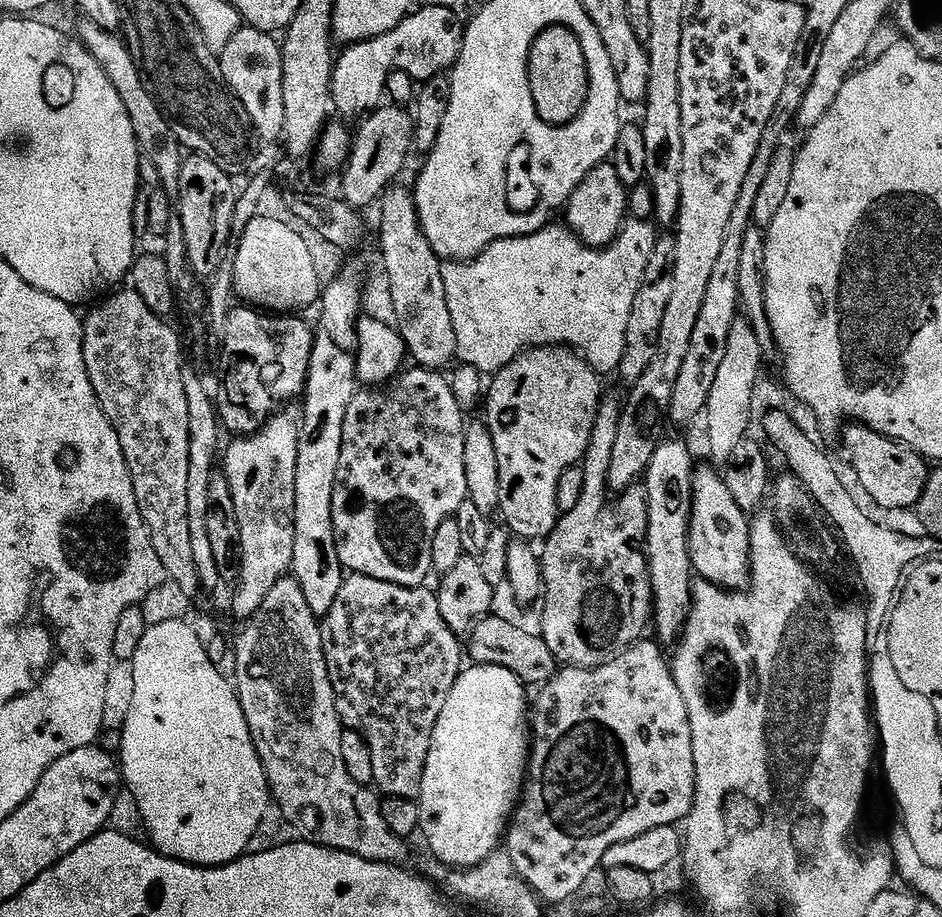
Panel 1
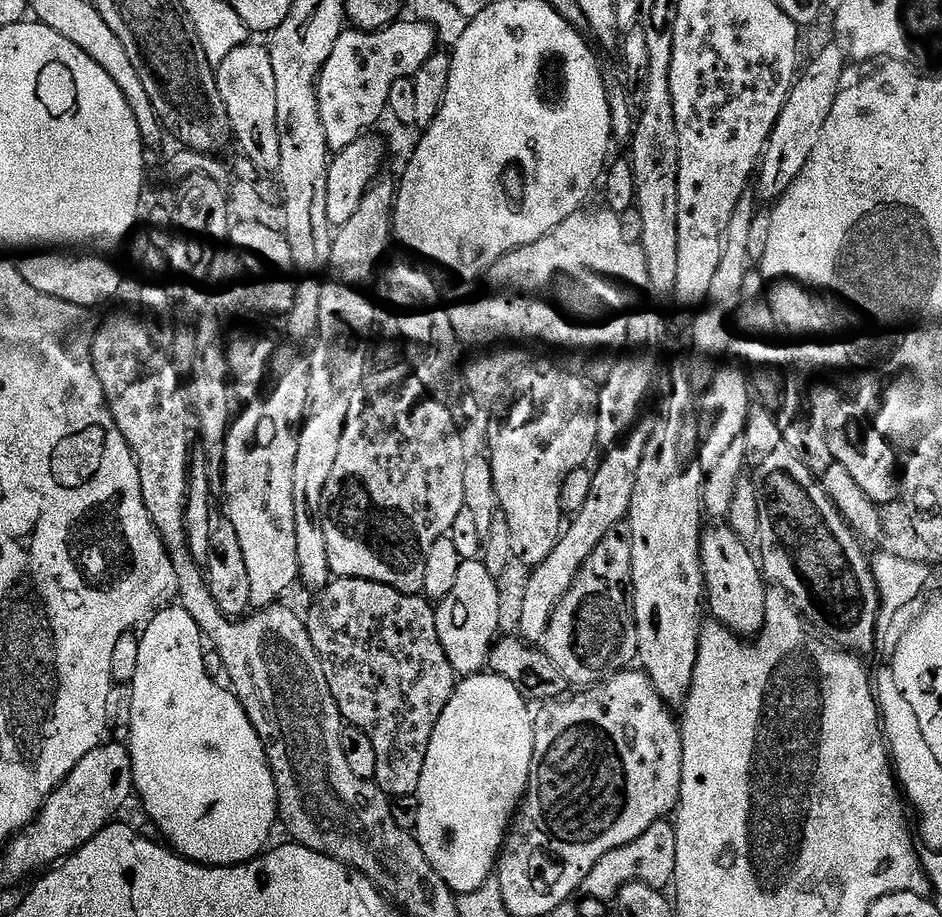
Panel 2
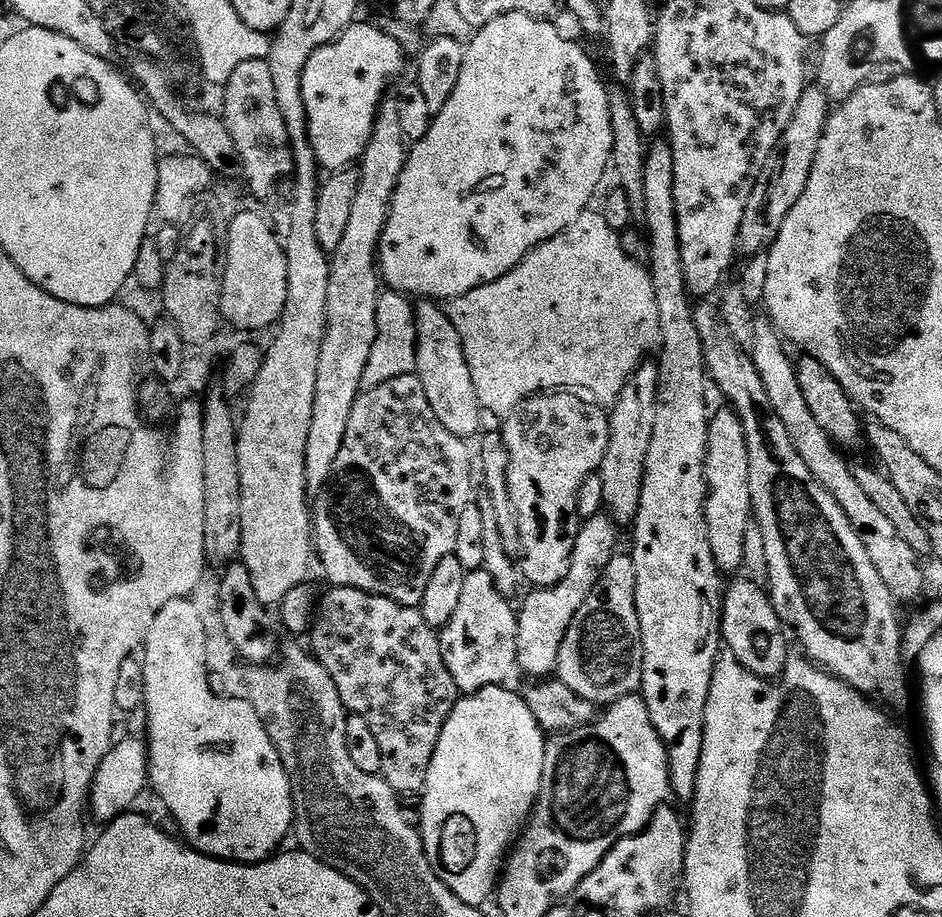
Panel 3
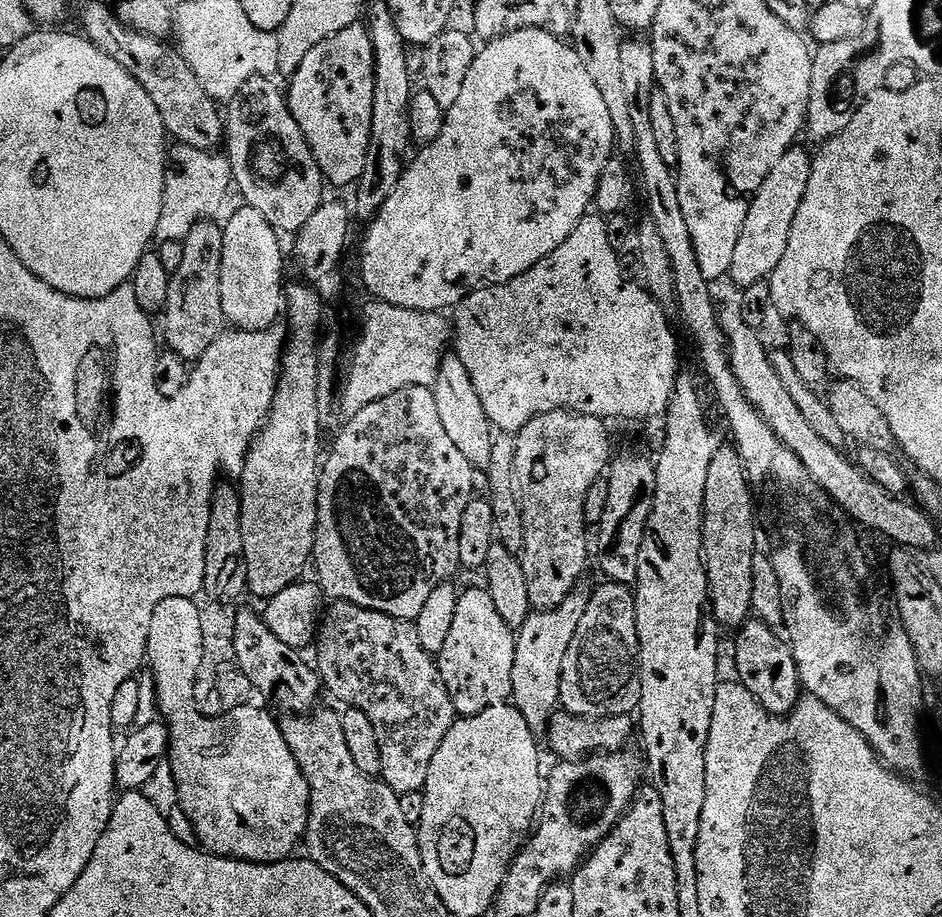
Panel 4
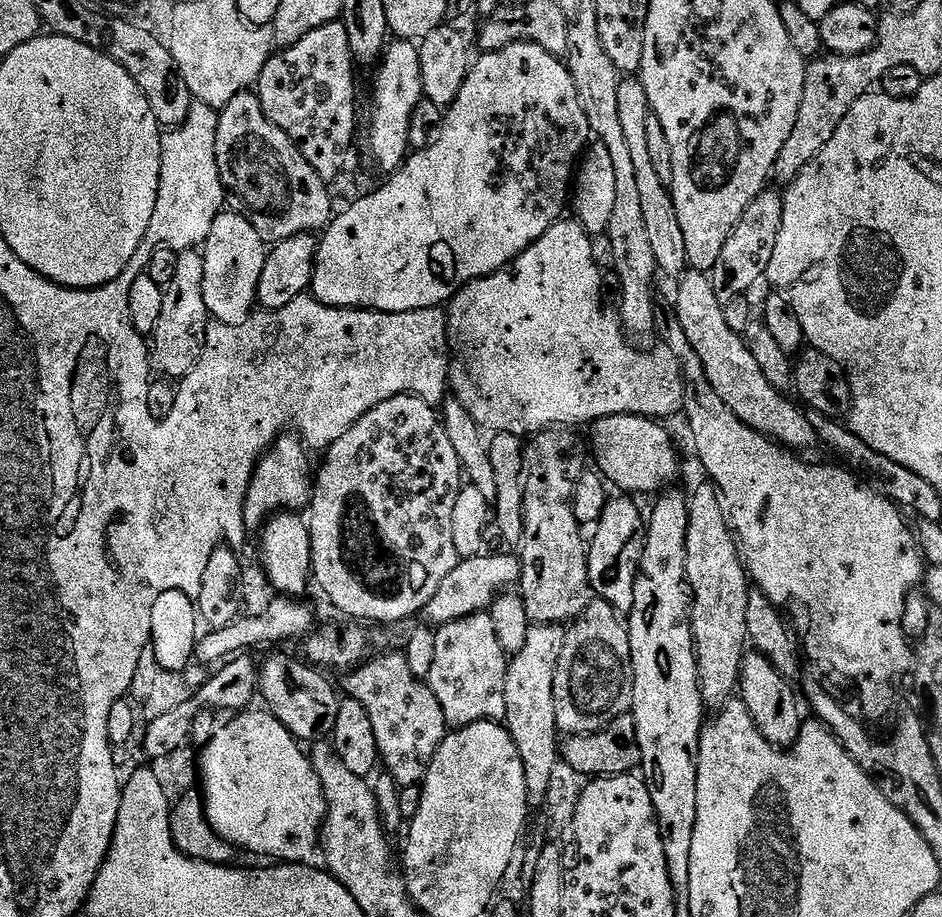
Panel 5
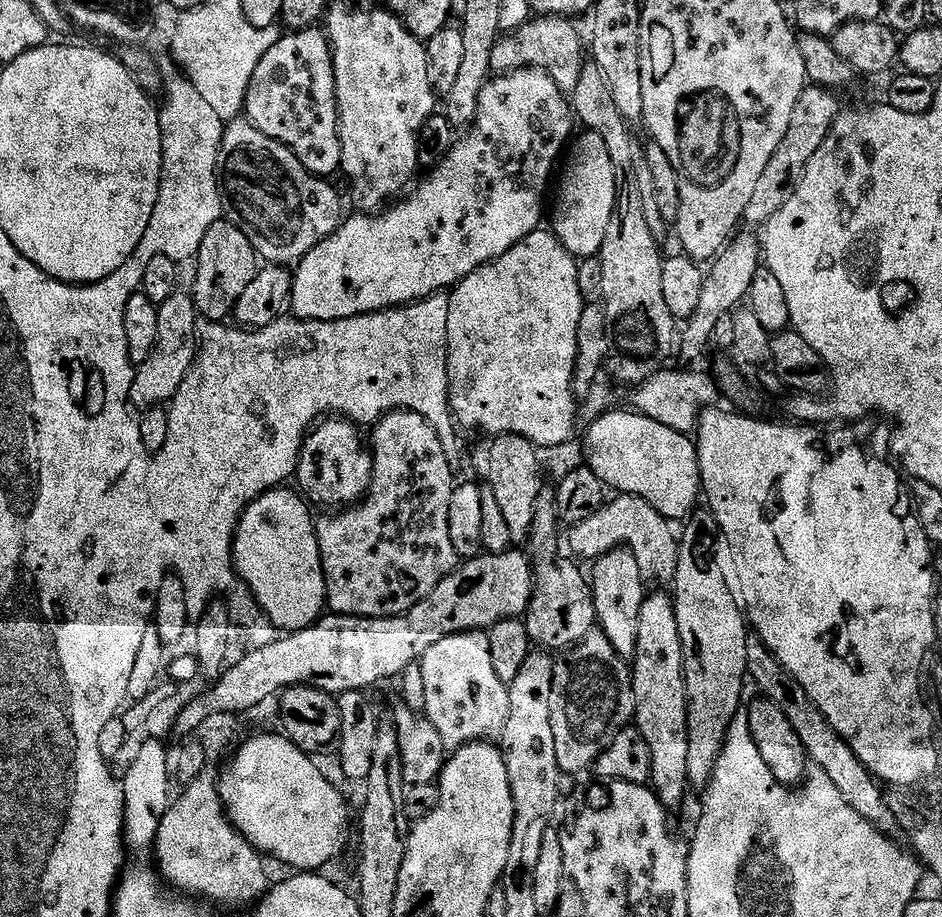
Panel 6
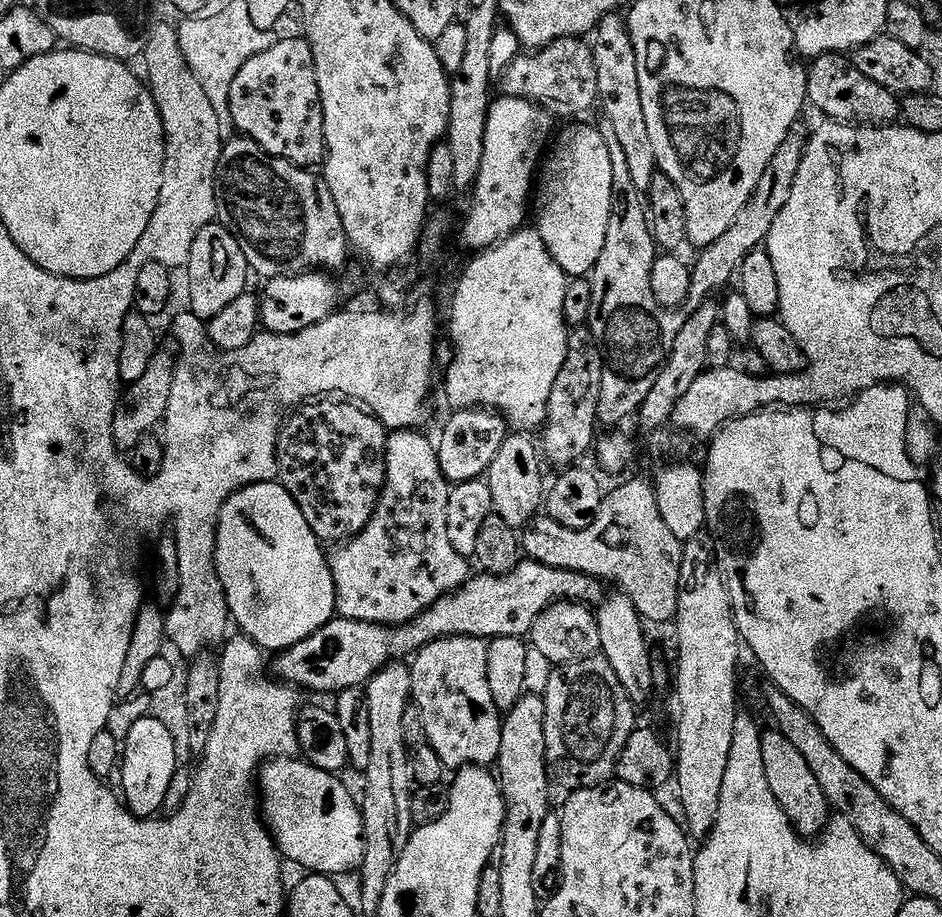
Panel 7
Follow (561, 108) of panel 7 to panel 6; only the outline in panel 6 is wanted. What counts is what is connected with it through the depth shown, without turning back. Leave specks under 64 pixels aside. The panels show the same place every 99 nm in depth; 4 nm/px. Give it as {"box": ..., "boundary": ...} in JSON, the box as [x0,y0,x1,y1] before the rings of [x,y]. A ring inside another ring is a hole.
{"box":[490,16,586,94],"boundary":[[[566,16],[532,18],[511,34],[501,35],[490,54],[493,73],[503,74],[514,68],[541,68],[566,94],[578,86],[586,63],[586,45],[579,27]]]}

